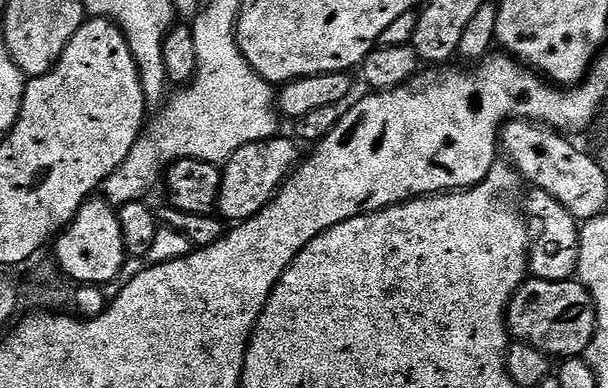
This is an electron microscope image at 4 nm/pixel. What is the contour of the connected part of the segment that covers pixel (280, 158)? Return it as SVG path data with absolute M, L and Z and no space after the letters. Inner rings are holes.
M278 135L259 143L247 143L247 147L239 147L239 151L235 151L235 155L224 162L216 212L226 222L240 223L261 213L263 207L267 207L270 199L276 197L277 190L296 170L299 164L299 145L296 140L286 137Z

